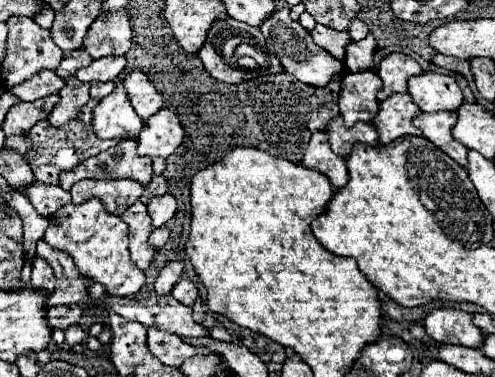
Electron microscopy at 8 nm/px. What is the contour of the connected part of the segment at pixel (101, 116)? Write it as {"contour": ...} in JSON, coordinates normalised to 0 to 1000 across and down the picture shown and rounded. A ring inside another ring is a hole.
{"contour":[[[236,231],[188,294],[188,342],[200,369],[269,369],[289,337],[289,321],[269,294],[248,231]]]}

